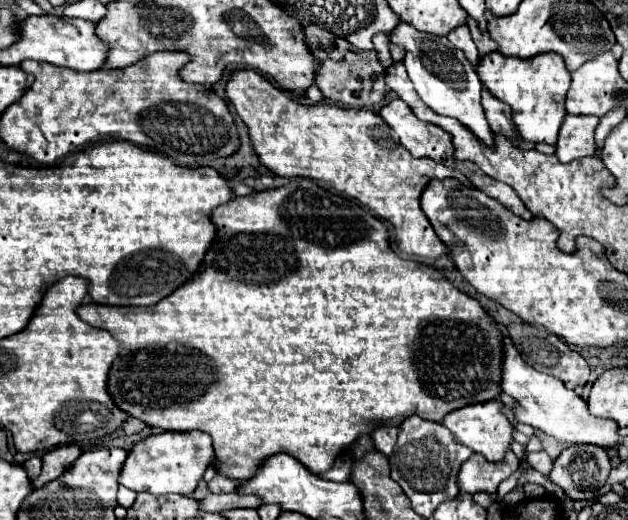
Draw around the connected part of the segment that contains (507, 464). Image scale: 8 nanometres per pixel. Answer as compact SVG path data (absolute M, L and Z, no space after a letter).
M508 450L504 460L500 460L500 462L488 462L484 456L472 454L472 458L468 458L468 462L464 462L464 466L460 468L460 474L458 474L460 496L464 496L464 494L474 496L478 492L496 494L498 484L502 480L506 480L518 468L518 464L520 464L520 460L514 456L512 450Z

